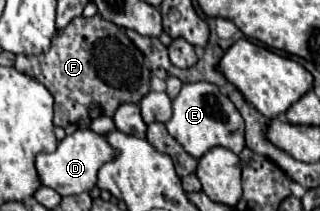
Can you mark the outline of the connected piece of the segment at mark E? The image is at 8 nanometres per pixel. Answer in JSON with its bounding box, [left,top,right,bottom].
[167,83,245,157]

